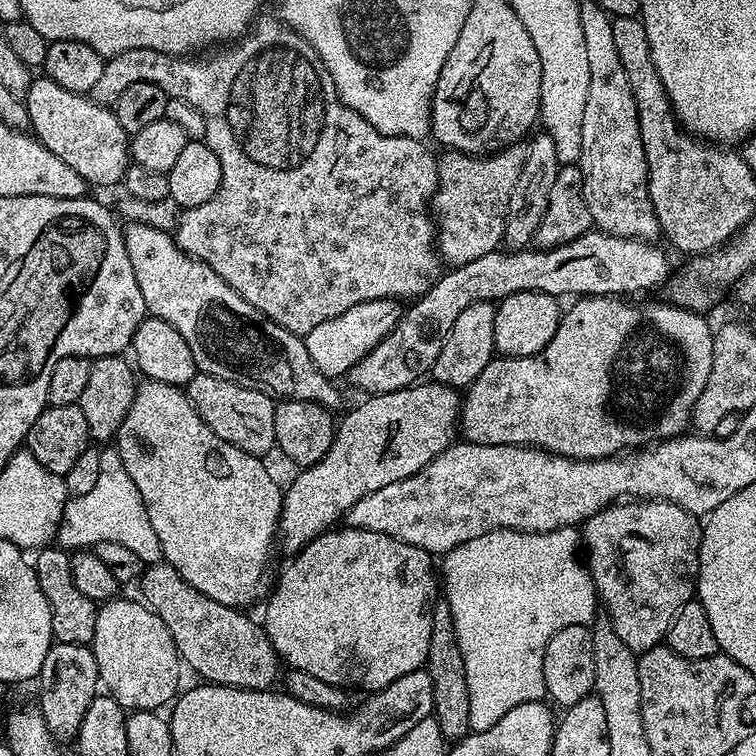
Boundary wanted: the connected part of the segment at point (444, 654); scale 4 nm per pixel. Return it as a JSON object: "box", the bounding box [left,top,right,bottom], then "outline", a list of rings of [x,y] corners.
{"box":[426,598,470,742],"outline":[[[440,598],[432,605],[430,622],[430,650],[426,671],[434,686],[432,710],[445,741],[459,742],[470,729],[470,690],[466,690],[466,662],[462,662],[462,650],[458,646],[458,634],[454,634],[454,618],[450,614],[448,601]]]}

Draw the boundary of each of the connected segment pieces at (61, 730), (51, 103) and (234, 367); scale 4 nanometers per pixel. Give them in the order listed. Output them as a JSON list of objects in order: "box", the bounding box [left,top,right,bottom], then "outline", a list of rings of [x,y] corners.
[{"box":[38,643,100,742],"outline":[[[53,643],[42,664],[38,677],[39,684],[38,707],[46,726],[55,739],[61,742],[75,741],[78,730],[82,726],[82,718],[86,718],[86,710],[90,710],[90,702],[98,694],[100,684],[98,662],[94,658],[91,647],[87,644]]]},{"box":[26,75,130,185],"outline":[[[45,75],[33,79],[26,103],[31,135],[46,146],[50,154],[62,158],[74,174],[84,179],[85,185],[119,185],[123,181],[130,163],[130,133],[122,130],[122,122],[118,122],[109,105],[100,104],[83,92],[66,90]]]},{"box":[122,223,345,414],"outline":[[[126,223],[122,231],[145,309],[162,318],[162,322],[170,322],[186,338],[199,371],[238,382],[238,386],[250,386],[250,390],[258,390],[277,401],[314,402],[333,414],[345,407],[343,394],[314,366],[314,358],[310,358],[297,333],[278,326],[262,310],[250,306],[206,262],[187,256],[169,233],[167,236],[162,229],[148,224]]]}]

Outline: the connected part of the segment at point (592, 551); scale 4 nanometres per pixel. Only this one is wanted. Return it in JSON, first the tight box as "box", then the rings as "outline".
{"box":[582,498,702,654],"outline":[[[632,498],[627,502],[611,504],[609,508],[603,508],[601,512],[594,514],[588,520],[584,521],[582,525],[582,544],[586,552],[588,548],[586,567],[592,573],[596,595],[599,603],[602,605],[603,611],[607,615],[608,621],[614,626],[618,638],[622,638],[622,642],[626,642],[626,646],[630,646],[632,652],[639,654],[657,647],[667,637],[668,627],[672,625],[672,619],[678,614],[678,610],[682,610],[682,606],[686,606],[686,602],[693,599],[696,590],[696,575],[700,573],[701,531],[702,524],[697,517],[693,516],[691,512],[682,510],[682,506],[672,504],[668,500],[641,500],[639,498]]]}

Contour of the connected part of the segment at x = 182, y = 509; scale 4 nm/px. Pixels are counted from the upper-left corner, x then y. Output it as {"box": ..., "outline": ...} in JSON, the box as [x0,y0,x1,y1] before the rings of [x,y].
{"box":[114,379,284,610],"outline":[[[145,379],[137,387],[126,418],[119,431],[116,432],[114,447],[120,452],[122,466],[126,466],[126,474],[130,474],[134,486],[138,486],[138,494],[142,494],[146,514],[150,517],[150,526],[154,526],[154,534],[158,534],[160,555],[166,563],[174,566],[174,570],[178,570],[178,574],[182,574],[182,578],[186,578],[186,582],[190,582],[194,590],[206,594],[206,598],[214,598],[214,602],[222,602],[231,608],[244,610],[247,609],[247,604],[252,604],[255,600],[263,601],[270,588],[268,551],[271,550],[272,544],[274,548],[274,541],[278,536],[280,511],[284,501],[281,485],[278,486],[272,481],[272,476],[268,473],[267,466],[264,465],[265,461],[261,457],[246,454],[246,450],[238,450],[238,446],[230,446],[230,442],[222,442],[222,438],[218,438],[218,434],[214,434],[214,430],[210,430],[210,426],[202,422],[198,410],[194,410],[187,391],[183,387],[150,379]]]}

